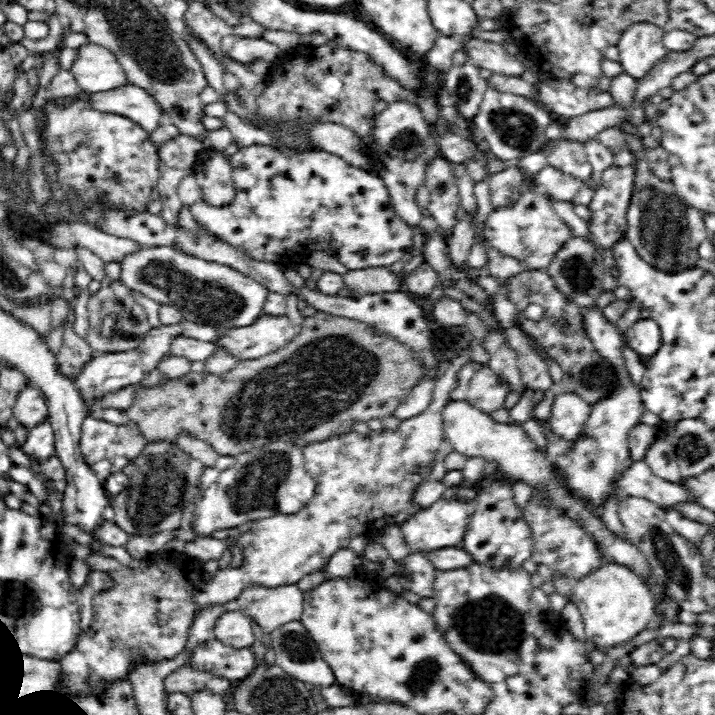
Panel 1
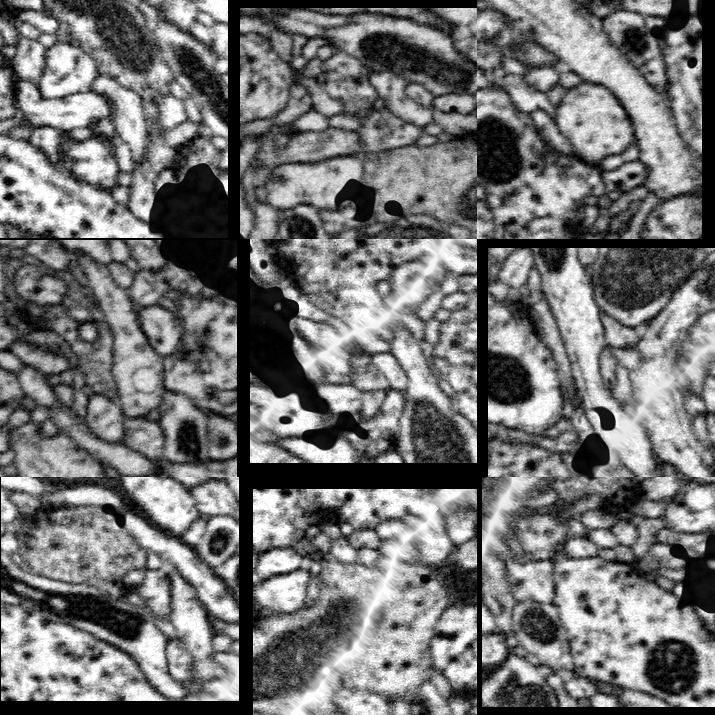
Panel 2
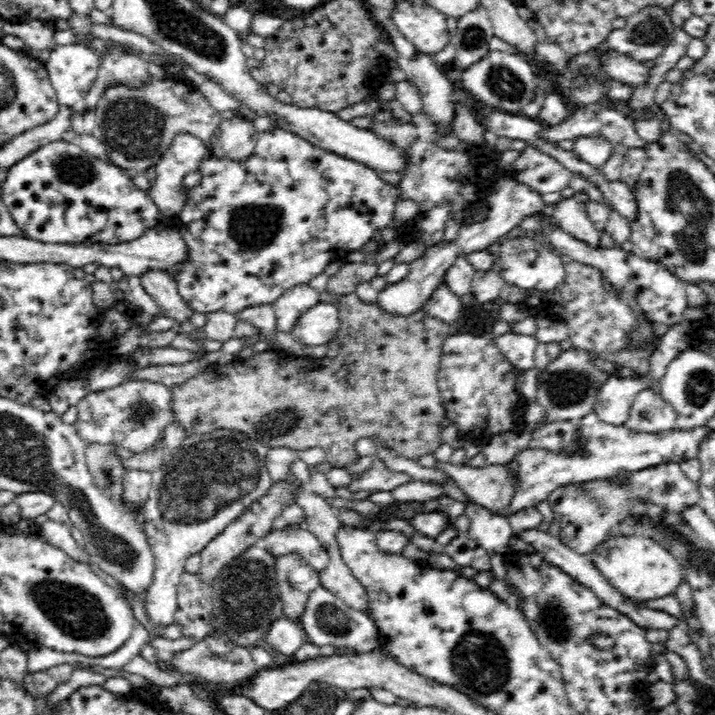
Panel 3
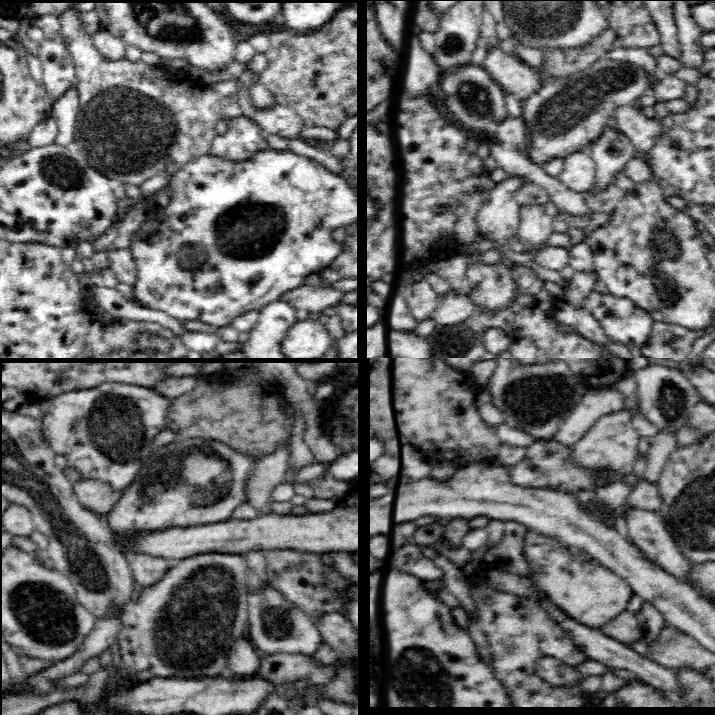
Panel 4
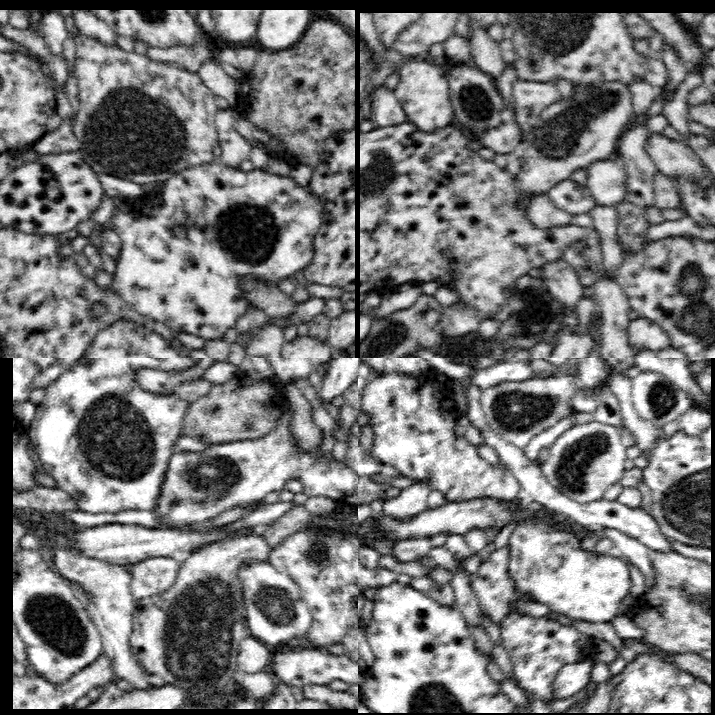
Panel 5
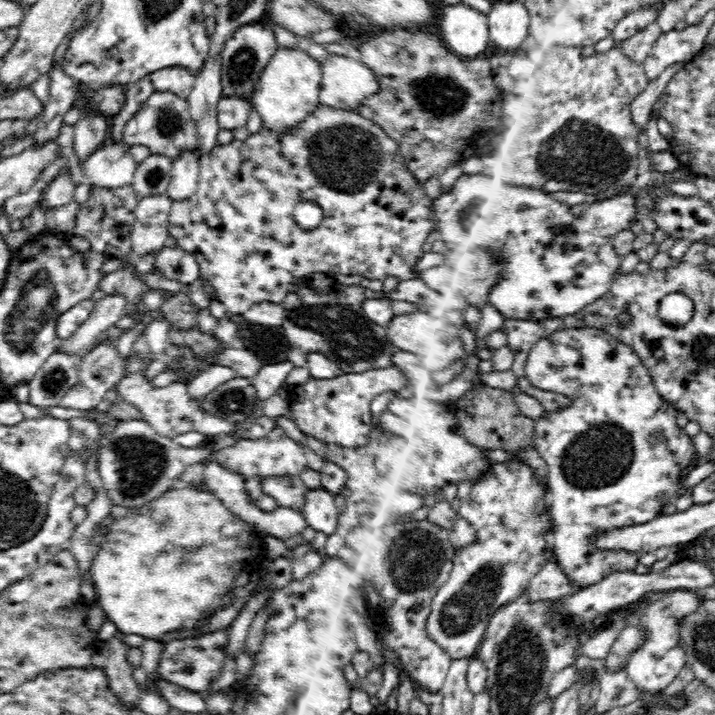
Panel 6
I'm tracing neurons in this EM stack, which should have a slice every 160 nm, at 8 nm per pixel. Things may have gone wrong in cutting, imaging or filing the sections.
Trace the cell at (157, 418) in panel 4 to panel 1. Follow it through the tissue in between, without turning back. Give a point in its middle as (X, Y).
(31, 408)

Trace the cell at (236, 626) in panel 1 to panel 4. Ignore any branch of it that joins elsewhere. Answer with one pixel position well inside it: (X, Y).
(244, 659)

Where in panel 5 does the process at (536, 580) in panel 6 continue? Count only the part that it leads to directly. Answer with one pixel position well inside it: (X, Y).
(153, 576)

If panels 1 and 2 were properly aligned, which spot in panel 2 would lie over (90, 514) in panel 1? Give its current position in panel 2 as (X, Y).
(573, 290)

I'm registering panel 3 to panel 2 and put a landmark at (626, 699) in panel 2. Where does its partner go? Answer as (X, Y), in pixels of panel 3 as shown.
(434, 695)

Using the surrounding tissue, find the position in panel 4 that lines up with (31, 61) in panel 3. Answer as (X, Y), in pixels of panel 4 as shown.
(22, 56)

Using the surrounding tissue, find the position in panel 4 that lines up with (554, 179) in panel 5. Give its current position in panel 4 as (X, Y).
(540, 168)

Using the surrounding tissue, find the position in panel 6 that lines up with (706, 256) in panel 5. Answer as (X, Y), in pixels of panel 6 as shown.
(35, 241)

